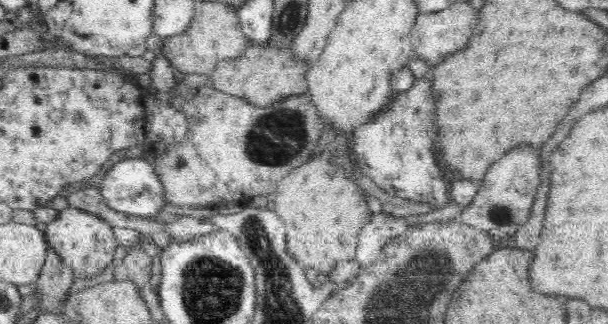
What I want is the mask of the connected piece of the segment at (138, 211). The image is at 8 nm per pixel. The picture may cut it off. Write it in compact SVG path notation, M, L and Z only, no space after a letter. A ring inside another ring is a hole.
M143 157L124 158L113 164L106 172L99 188L107 206L128 216L149 218L154 214L161 213L163 206L169 204L164 199L164 187L159 181L154 168Z

